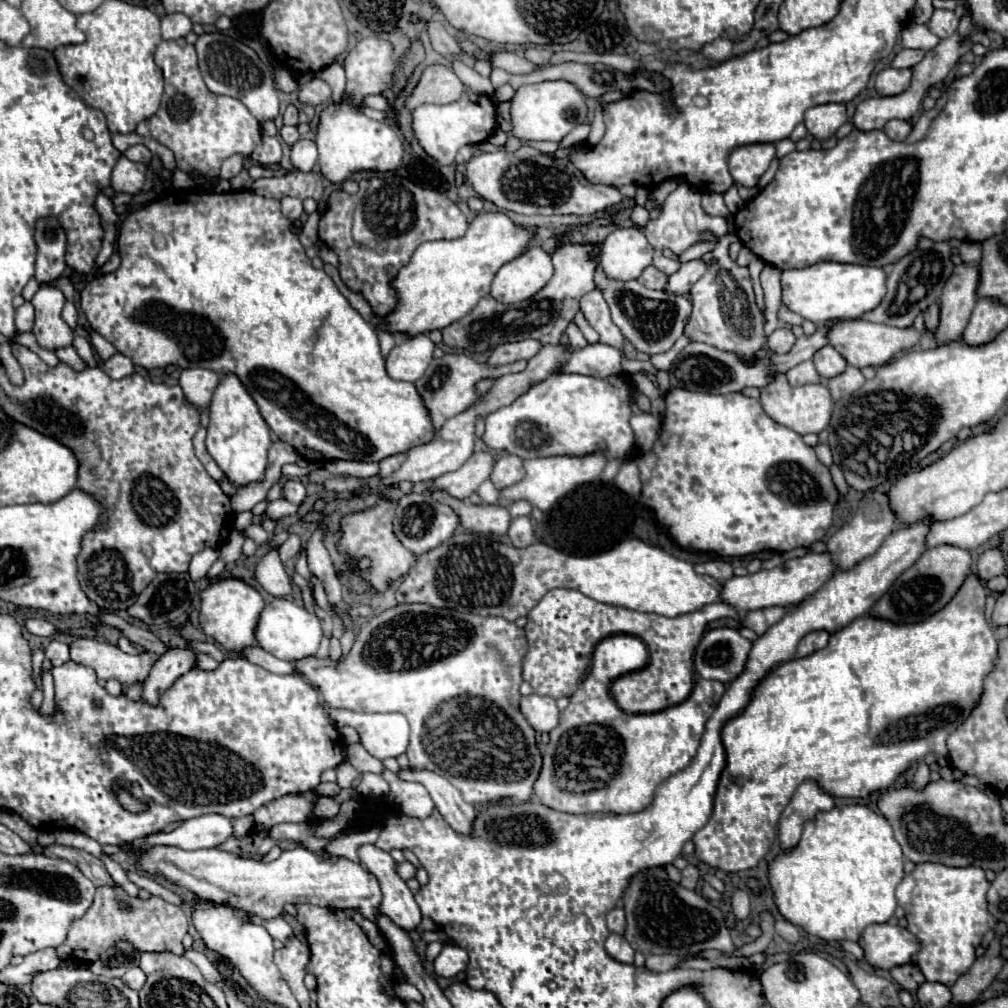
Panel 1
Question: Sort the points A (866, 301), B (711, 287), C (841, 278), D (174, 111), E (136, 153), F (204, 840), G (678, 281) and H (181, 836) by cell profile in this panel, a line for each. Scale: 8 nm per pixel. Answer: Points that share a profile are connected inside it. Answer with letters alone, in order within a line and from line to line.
A C
B
D
E
F H
G

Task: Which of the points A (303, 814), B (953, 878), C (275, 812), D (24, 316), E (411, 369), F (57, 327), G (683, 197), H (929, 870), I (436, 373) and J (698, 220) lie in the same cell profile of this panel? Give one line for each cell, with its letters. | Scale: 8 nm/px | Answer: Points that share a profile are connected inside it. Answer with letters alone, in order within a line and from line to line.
A C
B H
D
E
F
G J
I

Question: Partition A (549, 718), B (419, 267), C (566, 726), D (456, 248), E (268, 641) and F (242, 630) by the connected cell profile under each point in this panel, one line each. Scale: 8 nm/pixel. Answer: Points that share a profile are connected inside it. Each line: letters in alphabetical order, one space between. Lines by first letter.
A
B D
C
E
F

